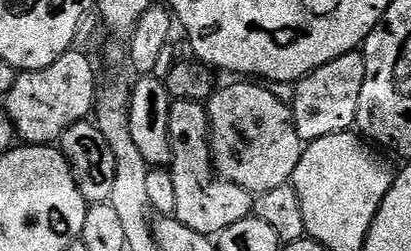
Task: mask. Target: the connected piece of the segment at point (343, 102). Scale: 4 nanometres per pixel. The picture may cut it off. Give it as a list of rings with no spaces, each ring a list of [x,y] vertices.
[[[355,50],[314,69],[305,79],[295,84],[296,99],[290,106],[296,128],[305,144],[330,137],[334,133],[352,131],[356,127],[358,97],[362,97],[362,81],[365,77],[364,56]]]

